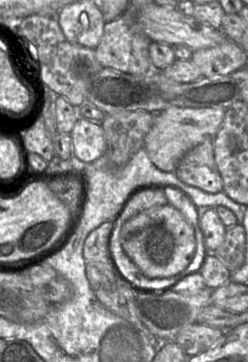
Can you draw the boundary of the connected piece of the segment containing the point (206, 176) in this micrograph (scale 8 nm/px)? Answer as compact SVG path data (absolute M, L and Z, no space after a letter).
M206 139L189 150L175 170L184 183L208 193L223 191L223 180L214 159L213 139Z

